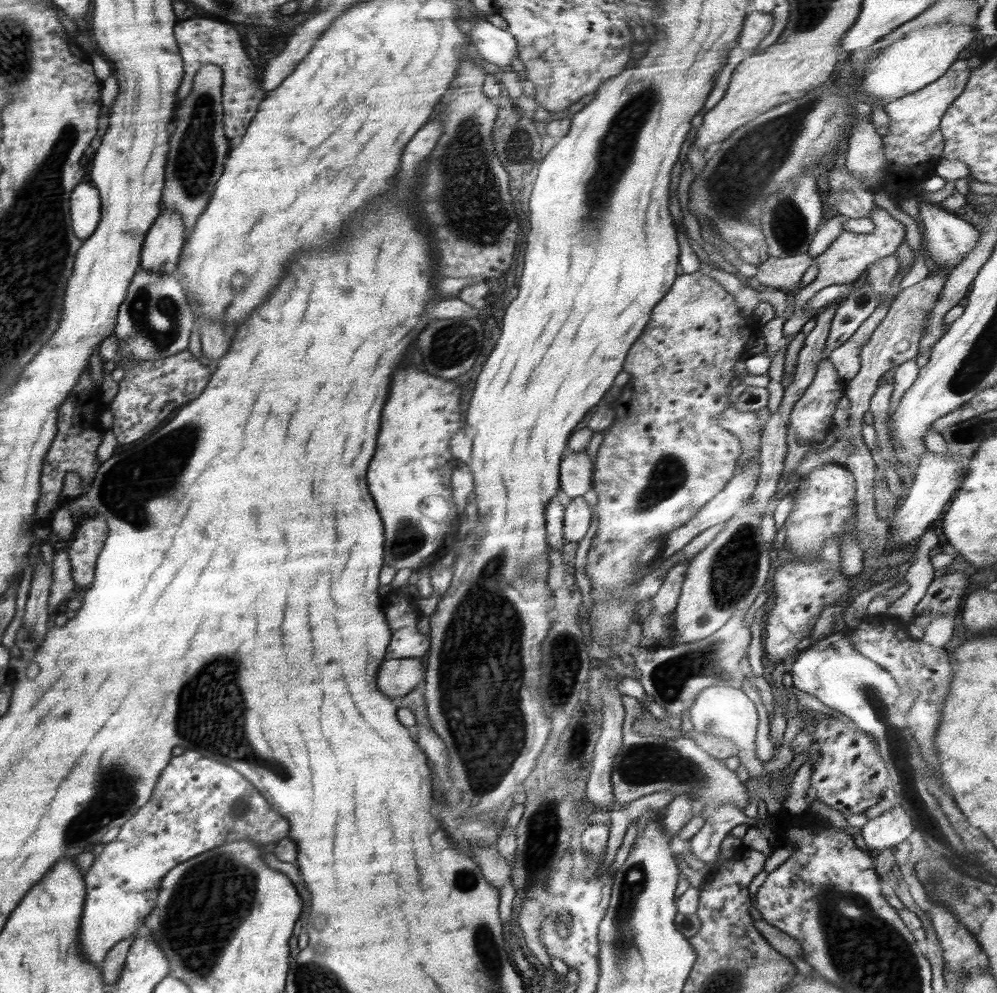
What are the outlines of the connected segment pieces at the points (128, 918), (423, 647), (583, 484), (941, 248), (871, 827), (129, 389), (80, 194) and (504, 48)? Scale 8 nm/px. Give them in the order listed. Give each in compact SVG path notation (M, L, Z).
M194 750L173 756L162 769L149 802L120 827L116 838L104 845L86 872L86 912L80 936L86 959L101 964L117 943L141 933L145 919L156 906L162 878L175 866L224 844L244 839L257 841L259 832L270 832L270 840L278 841L278 836L286 836L286 832L274 828L281 818L241 772L209 758L198 760Z
M416 596L402 598L398 604L388 606L386 610L386 624L391 631L391 640L385 652L385 660L421 658L429 650L429 638L420 634L417 625L421 617Z
M586 449L573 452L560 463L560 490L570 499L583 496L592 486L593 465Z
M918 199L918 206L923 222L922 228L924 228L923 245L920 253L923 254L924 258L932 258L940 266L953 268L958 265L964 259L966 253L970 252L970 249L974 249L974 246L978 243L980 230L955 213L943 209L940 204L926 203Z
M897 804L880 816L868 819L861 828L864 842L873 855L882 849L896 847L903 840L911 839L915 833L912 818Z
M183 350L158 360L134 361L132 367L124 367L124 379L119 382L118 393L107 406L112 412L112 428L110 430L115 434L115 445L130 444L138 438L142 438L148 434L150 430L154 430L156 426L160 426L174 410L178 410L180 406L188 404L191 400L198 398L202 391L206 388L208 380L210 380L210 370L206 365L200 363L199 359L194 357L188 350Z
M91 182L78 184L73 190L73 225L78 238L85 241L101 224L100 190Z
M476 21L470 32L470 41L483 60L498 66L508 66L519 56L514 36L506 30L496 28L488 21Z

